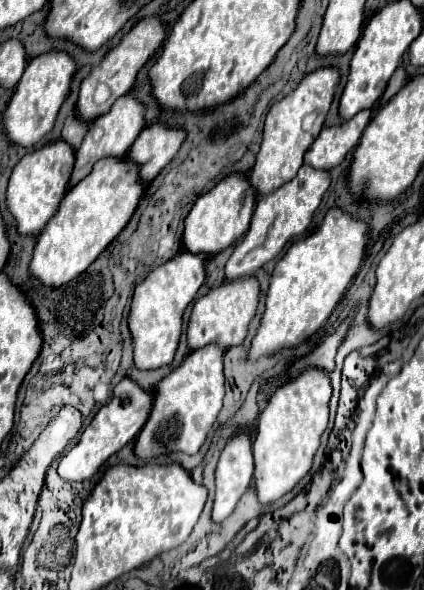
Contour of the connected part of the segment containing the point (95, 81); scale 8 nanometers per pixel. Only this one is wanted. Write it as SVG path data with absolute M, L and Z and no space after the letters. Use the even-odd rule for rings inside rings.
M143 18L141 22L137 22L137 24L123 36L123 40L121 40L115 48L111 48L111 50L105 54L105 58L99 62L99 66L95 66L95 68L83 78L81 88L79 88L77 106L75 106L77 116L79 116L83 122L91 122L91 120L95 120L97 116L105 114L117 98L125 96L125 94L131 90L139 68L143 68L143 64L155 54L155 50L163 44L163 40L165 40L165 28L163 28L161 22L157 22L157 18ZM101 84L109 88L109 96L107 96L107 100L105 100L103 104L97 104L97 102L95 102L95 92L97 92L97 88L99 88Z

